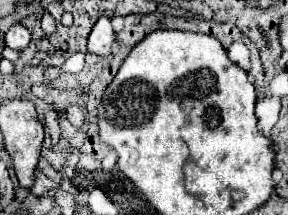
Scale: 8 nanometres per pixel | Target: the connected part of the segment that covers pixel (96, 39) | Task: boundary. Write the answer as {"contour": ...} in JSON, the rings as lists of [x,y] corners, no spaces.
{"contour":[[[101,17],[93,31],[89,33],[89,51],[95,55],[111,55],[111,45],[115,43],[115,31],[109,17]]]}

